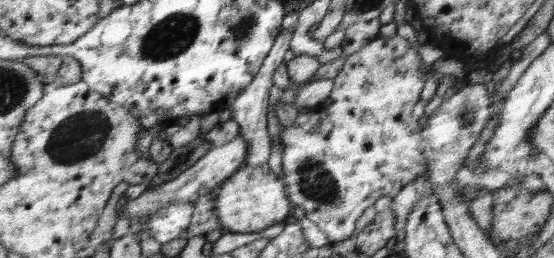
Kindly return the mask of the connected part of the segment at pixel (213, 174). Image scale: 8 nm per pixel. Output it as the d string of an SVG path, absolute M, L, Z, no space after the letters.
M241 135L236 136L230 142L219 146L212 147L208 153L205 153L203 157L200 157L192 167L187 171L180 173L176 179L156 187L156 189L150 189L148 187L140 196L135 199L128 200L122 207L121 213L131 218L142 218L143 215L149 215L149 213L156 213L159 209L168 207L174 203L195 202L202 195L210 193L212 190L221 186L223 182L228 180L239 169L243 161L246 161L248 157L249 143L245 140L245 137Z

